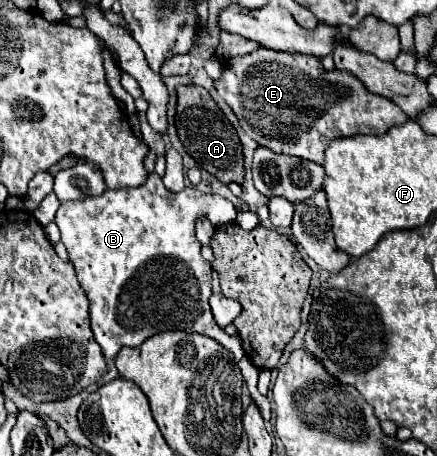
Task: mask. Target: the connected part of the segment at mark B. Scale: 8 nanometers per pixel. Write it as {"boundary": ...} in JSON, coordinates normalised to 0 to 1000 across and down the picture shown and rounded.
{"boundary":[[[343,377],[334,404],[311,412],[243,417],[224,434],[197,434],[178,443],[146,443],[128,465],[128,491],[142,509],[142,531],[156,544],[160,575],[174,588],[188,636],[206,662],[206,711],[220,750],[229,754],[238,785],[252,789],[279,759],[320,759],[334,741],[380,724],[453,728],[490,741],[522,763],[540,789],[558,781],[545,737],[522,737],[485,697],[476,654],[485,645],[485,583],[458,557],[458,531],[449,526],[449,487],[471,478],[490,500],[531,491],[540,482],[540,456],[526,439],[490,425],[458,421],[444,408],[426,408],[416,421],[389,421],[375,412],[366,386]]]}

